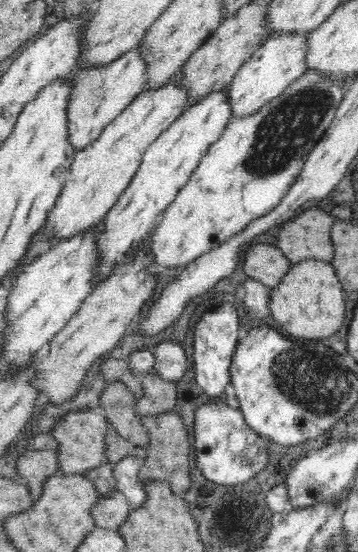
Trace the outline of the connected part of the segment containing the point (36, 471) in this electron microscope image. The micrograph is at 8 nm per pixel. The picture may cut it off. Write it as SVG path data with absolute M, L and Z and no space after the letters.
M31 448L17 460L17 470L29 488L32 498L36 500L41 494L45 480L60 472L57 453Z

